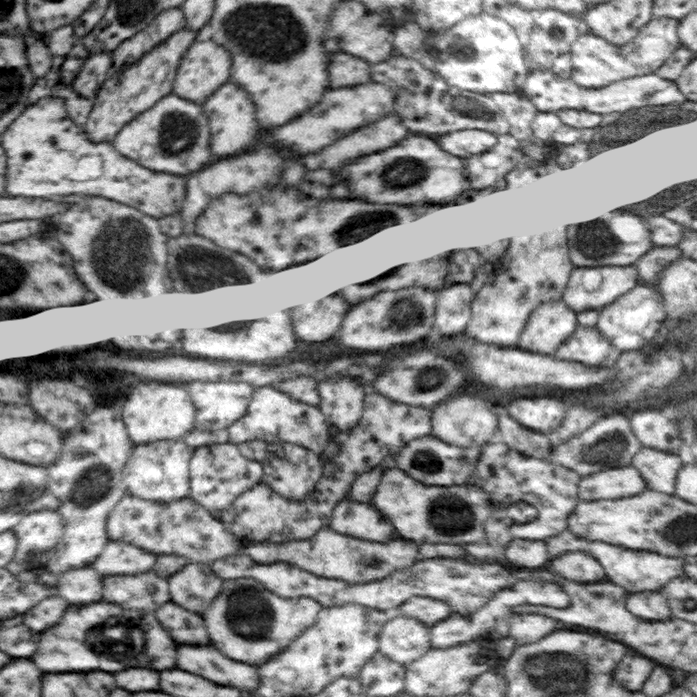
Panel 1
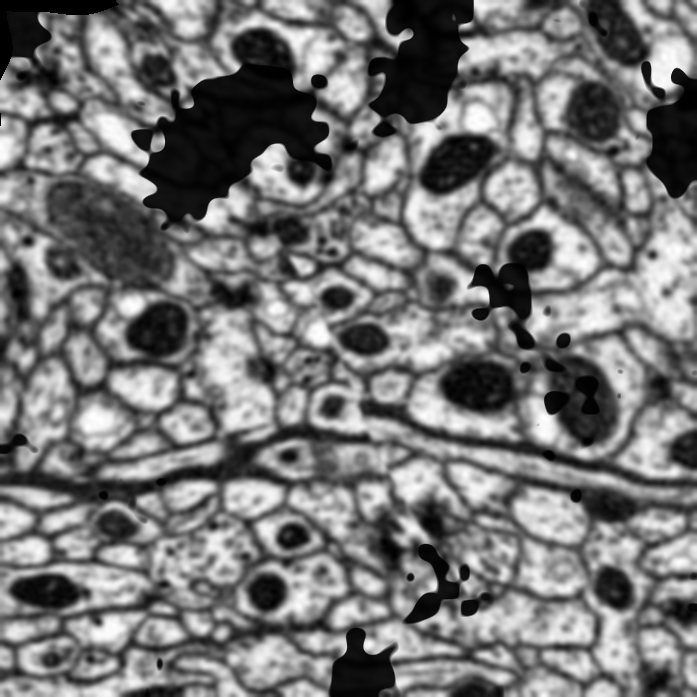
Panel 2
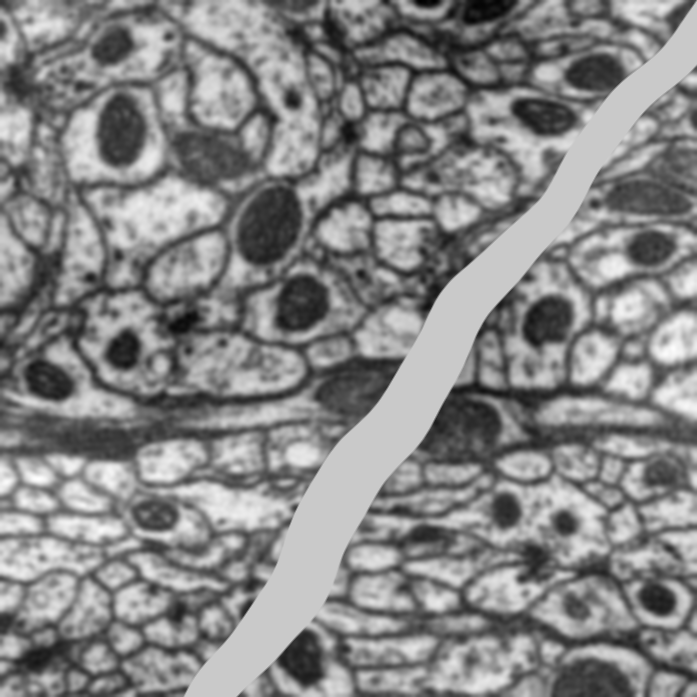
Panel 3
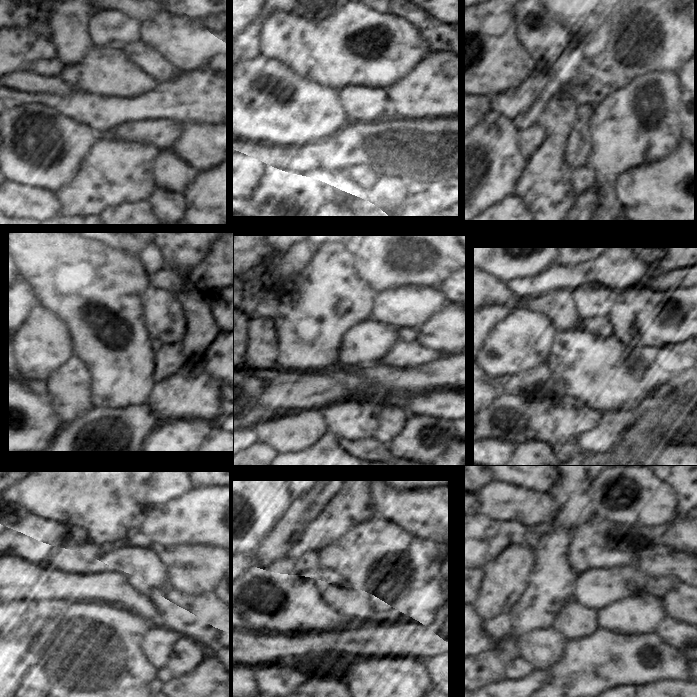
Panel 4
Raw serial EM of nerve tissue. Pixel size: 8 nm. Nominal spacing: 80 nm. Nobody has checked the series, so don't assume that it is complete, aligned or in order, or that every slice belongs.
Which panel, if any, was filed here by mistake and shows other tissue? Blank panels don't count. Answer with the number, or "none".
none

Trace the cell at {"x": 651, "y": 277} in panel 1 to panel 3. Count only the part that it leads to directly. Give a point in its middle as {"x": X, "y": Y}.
{"x": 696, "y": 276}

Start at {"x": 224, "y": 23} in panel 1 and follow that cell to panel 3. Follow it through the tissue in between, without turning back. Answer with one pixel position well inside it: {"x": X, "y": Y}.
{"x": 277, "y": 52}

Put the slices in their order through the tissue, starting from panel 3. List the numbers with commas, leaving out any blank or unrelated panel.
3, 4, 2, 1

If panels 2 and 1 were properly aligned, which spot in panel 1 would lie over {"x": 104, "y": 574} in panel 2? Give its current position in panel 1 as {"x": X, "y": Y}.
{"x": 632, "y": 509}

